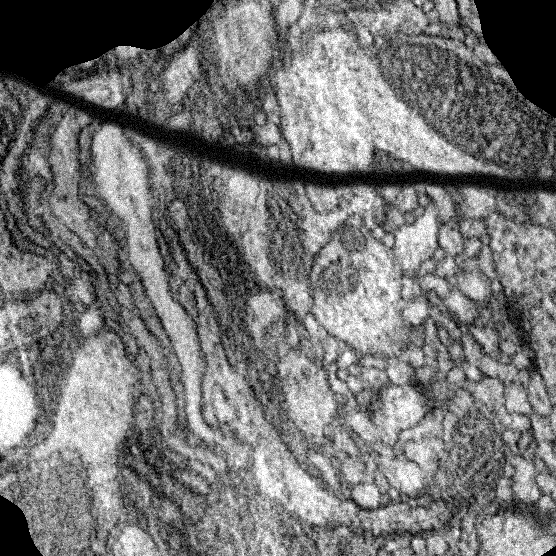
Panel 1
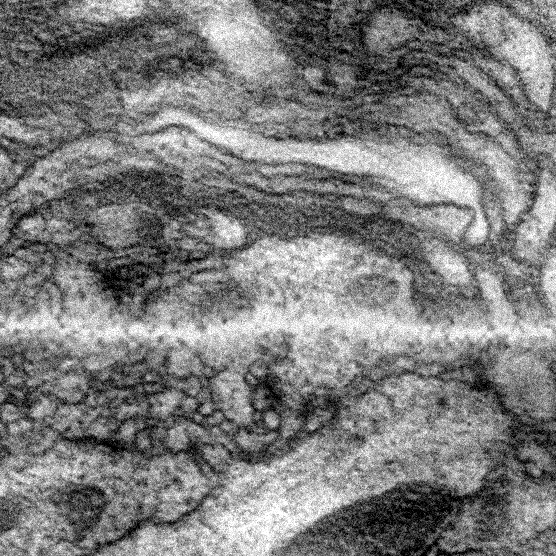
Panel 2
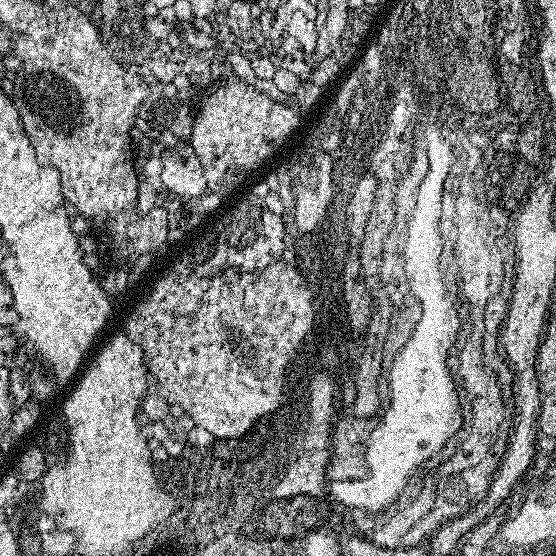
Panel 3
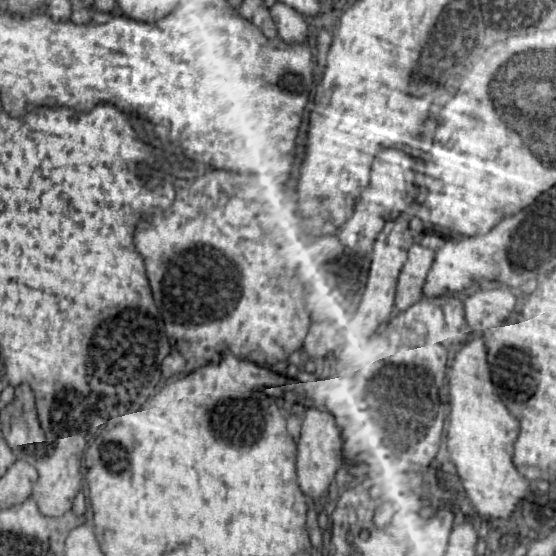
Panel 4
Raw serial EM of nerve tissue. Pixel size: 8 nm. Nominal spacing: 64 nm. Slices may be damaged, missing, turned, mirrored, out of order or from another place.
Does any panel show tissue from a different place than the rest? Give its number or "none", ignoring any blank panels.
4

